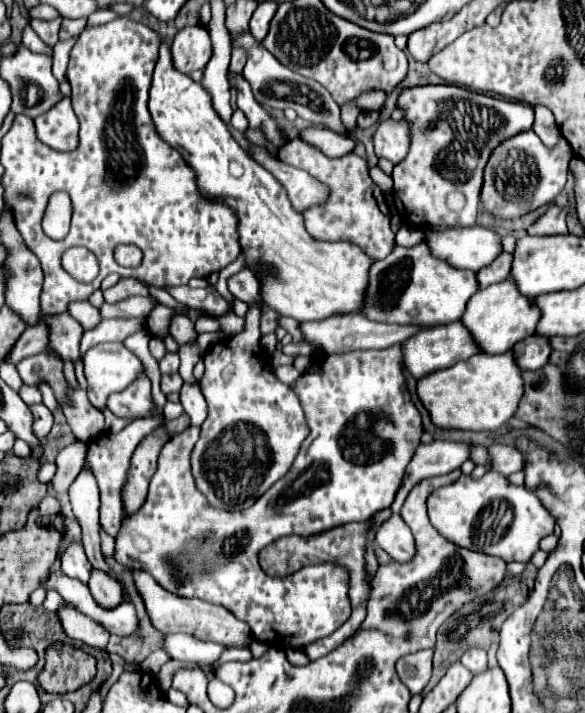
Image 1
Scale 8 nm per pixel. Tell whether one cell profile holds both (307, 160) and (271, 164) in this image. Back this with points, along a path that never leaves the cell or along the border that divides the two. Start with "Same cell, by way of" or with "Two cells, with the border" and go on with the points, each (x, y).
Two cells, with the border (278, 158), (290, 166), (304, 170), (312, 178), (315, 178), (315, 181), (327, 186), (327, 195)

